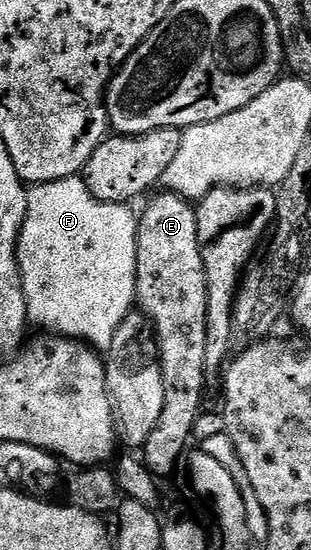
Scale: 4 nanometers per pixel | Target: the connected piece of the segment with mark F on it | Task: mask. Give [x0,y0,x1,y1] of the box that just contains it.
[16,178,137,349]

